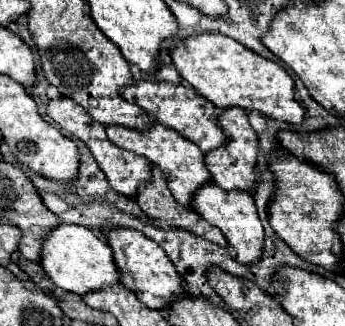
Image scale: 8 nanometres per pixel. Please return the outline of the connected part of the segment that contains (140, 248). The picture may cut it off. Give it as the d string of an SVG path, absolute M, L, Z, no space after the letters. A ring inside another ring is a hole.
M105 225L101 229L101 235L107 239L107 245L113 249L113 261L121 273L121 283L129 287L141 303L145 303L151 309L163 309L165 305L181 299L181 295L187 295L181 287L181 275L169 261L169 257L163 253L163 249L147 239L143 233L127 227L113 227Z

